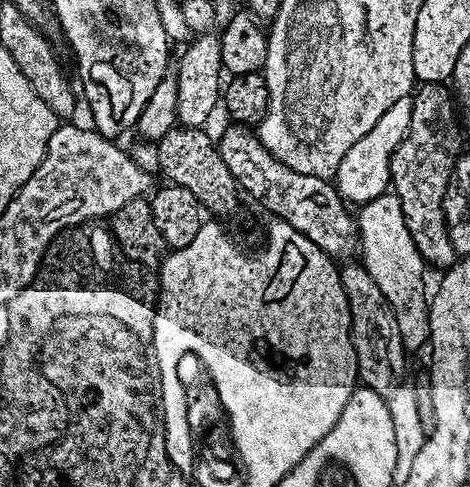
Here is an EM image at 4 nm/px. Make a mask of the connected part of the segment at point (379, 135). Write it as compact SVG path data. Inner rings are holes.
M412 97L398 99L398 103L394 103L394 107L390 107L390 111L386 111L386 115L382 115L382 119L378 119L378 123L374 123L374 127L370 127L370 131L366 131L366 135L362 135L362 139L358 139L354 147L350 147L350 151L346 151L346 159L342 159L342 163L336 168L334 178L336 190L345 202L359 207L389 192L392 180L390 159L410 127L411 114Z

